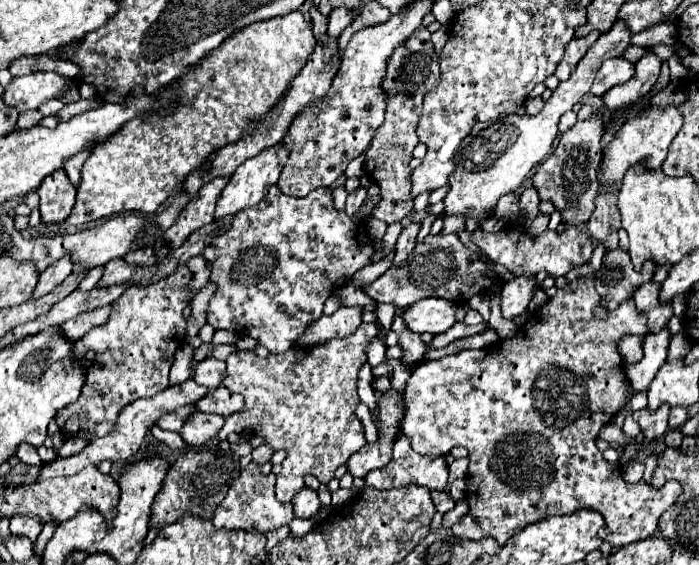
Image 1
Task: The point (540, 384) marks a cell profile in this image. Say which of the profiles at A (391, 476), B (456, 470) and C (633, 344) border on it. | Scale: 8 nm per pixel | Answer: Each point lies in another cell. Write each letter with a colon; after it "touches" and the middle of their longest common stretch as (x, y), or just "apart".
A: touches (417, 451)
B: touches (467, 467)
C: touches (620, 340)

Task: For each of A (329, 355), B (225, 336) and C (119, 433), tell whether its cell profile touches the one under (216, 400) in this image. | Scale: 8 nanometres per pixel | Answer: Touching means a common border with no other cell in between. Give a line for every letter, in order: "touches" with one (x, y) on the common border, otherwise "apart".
A: touches (234, 393)
B: apart
C: touches (201, 397)

